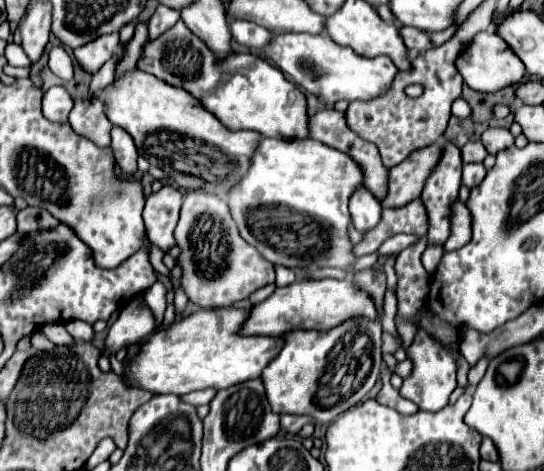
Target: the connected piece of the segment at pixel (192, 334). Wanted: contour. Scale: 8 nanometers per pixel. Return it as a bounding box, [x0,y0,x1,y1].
[124,309,282,395]

